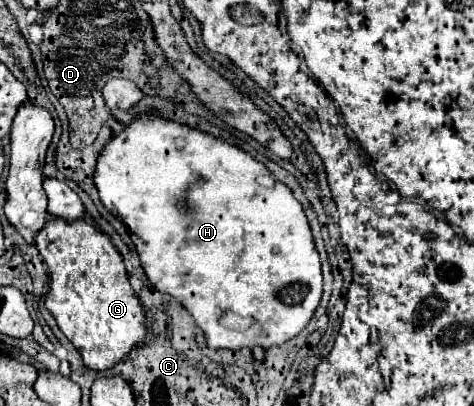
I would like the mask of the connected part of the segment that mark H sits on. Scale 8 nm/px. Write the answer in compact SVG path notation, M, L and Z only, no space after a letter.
M151 113L151 115L139 117L135 123L125 127L121 135L115 135L105 145L105 149L99 155L93 181L97 185L97 191L99 191L99 197L101 197L103 205L127 225L151 285L157 291L175 297L191 313L195 323L201 327L209 349L215 349L215 351L221 351L221 349L239 351L243 347L247 347L247 349L253 349L253 347L269 349L273 345L283 345L285 341L297 337L307 327L307 323L311 321L311 317L313 317L313 313L315 313L315 309L321 301L321 291L323 289L321 289L319 253L315 249L307 217L301 209L301 203L293 197L291 189L285 187L281 181L277 181L265 165L257 163L251 155L247 155L239 147L233 147L233 145L229 145L221 139L215 139L215 137L207 135L207 133L189 129L185 125L167 121L167 119L157 117L155 113Z

